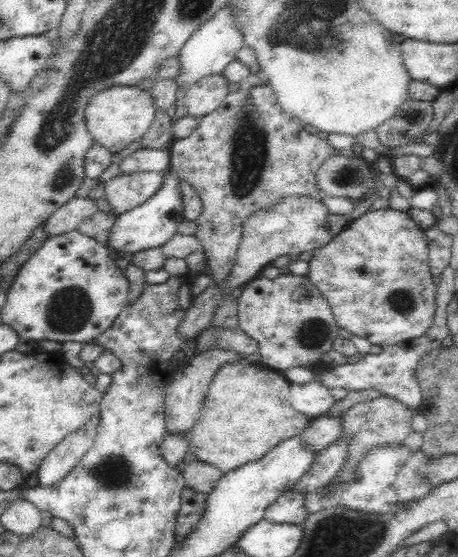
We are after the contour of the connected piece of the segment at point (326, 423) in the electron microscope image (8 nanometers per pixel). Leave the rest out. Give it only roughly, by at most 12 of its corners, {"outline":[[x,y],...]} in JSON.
{"outline":[[341,414],[312,418],[302,432],[315,453],[344,433]]}

